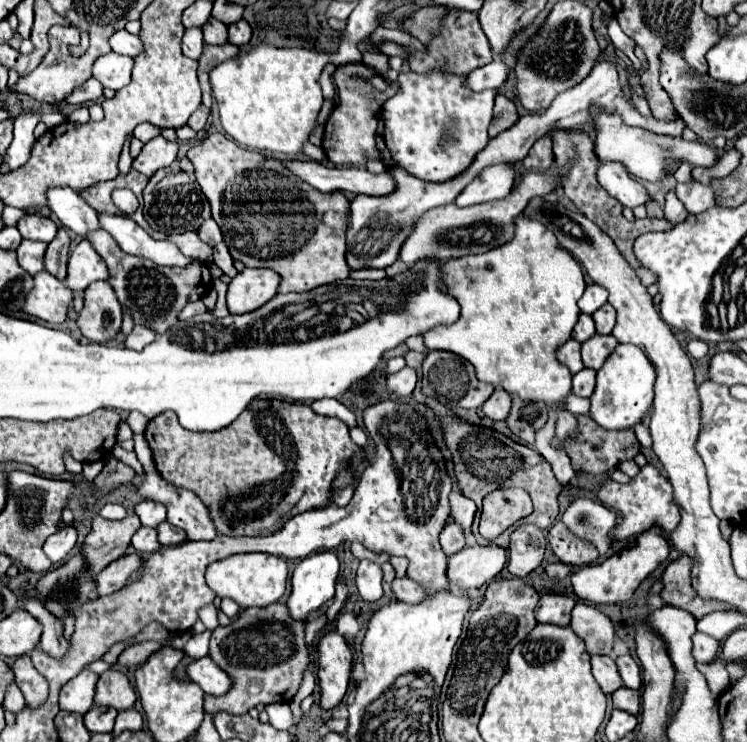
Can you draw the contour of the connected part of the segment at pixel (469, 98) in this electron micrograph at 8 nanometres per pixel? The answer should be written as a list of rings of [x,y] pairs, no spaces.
[[[437,67],[429,73],[401,73],[397,77],[397,95],[389,97],[379,113],[377,125],[377,151],[385,167],[401,167],[409,175],[429,181],[429,183],[445,183],[459,177],[469,165],[475,161],[477,153],[483,151],[489,143],[489,123],[493,119],[493,99],[497,89],[487,89],[479,93],[471,91],[465,85],[465,75],[453,75],[447,71],[439,71]]]

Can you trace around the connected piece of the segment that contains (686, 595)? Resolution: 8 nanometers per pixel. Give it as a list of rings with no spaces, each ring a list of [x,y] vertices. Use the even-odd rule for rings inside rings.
[[[679,557],[677,561],[669,563],[663,573],[663,591],[661,597],[665,597],[665,603],[683,611],[689,611],[695,619],[703,619],[705,615],[713,611],[729,611],[731,607],[725,607],[723,603],[707,603],[703,599],[697,599],[697,593],[691,587],[691,563],[685,557]]]

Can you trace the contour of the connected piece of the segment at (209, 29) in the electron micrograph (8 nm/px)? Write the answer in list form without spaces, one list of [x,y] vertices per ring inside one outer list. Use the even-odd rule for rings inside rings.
[[[211,17],[203,25],[203,33],[205,33],[205,43],[209,45],[221,45],[227,41],[227,25],[215,17]]]

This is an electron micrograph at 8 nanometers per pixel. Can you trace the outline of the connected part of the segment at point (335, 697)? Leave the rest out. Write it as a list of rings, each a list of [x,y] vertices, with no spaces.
[[[327,631],[317,645],[319,651],[319,687],[321,687],[321,707],[333,709],[345,697],[353,655],[347,641],[337,631]]]

